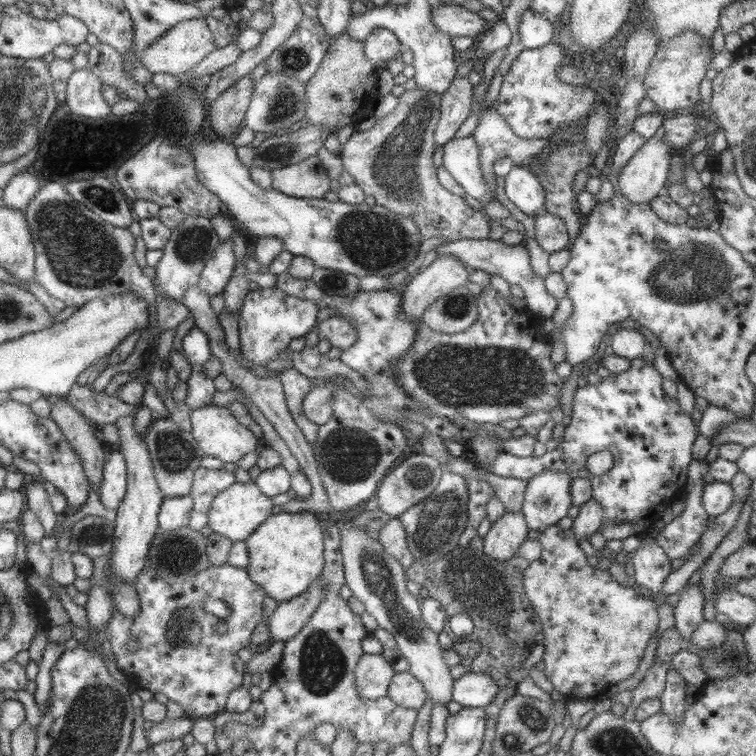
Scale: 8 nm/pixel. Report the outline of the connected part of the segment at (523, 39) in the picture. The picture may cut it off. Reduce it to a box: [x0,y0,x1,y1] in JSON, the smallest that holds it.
[517,7,554,48]

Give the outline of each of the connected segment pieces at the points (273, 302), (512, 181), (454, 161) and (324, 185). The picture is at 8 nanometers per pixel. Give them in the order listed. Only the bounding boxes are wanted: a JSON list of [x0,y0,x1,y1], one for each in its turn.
[[238,288,317,365],[504,163,544,215],[442,135,493,204],[270,155,329,198]]

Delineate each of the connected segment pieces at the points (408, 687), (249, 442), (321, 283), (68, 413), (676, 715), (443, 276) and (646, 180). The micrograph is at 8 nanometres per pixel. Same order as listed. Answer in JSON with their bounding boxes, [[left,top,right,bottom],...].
[[386,670,427,711],[190,405,261,463],[310,268,359,298],[50,398,109,491],[658,666,686,724],[401,256,469,322],[617,138,672,203]]

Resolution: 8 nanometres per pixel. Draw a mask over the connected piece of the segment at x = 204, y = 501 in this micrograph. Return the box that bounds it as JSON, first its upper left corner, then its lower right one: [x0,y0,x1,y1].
[188,466,234,531]

